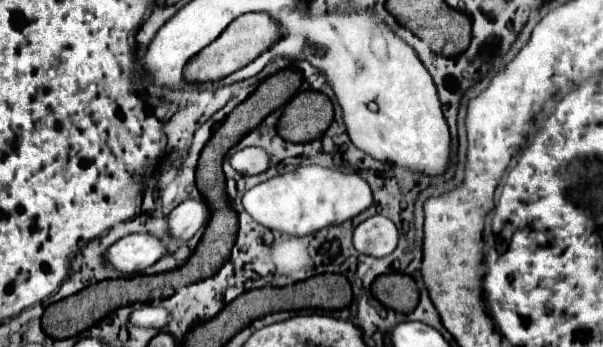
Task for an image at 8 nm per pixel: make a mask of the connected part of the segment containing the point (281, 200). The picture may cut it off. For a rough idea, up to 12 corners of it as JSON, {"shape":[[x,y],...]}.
{"shape":[[308,165],[248,189],[256,223],[302,237],[356,217],[356,173]]}

